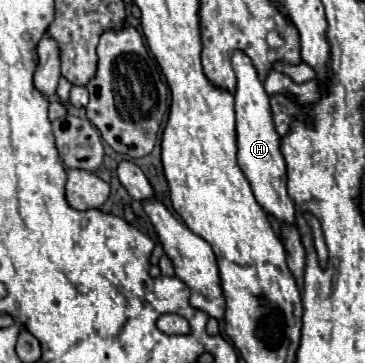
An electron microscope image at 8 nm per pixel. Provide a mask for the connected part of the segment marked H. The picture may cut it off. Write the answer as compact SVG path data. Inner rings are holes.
M236 52L232 56L232 66L238 78L236 84L236 134L238 134L238 164L246 178L250 180L252 192L258 200L258 204L274 216L280 224L294 224L294 202L288 196L286 188L286 162L280 152L282 138L278 136L274 128L274 120L270 116L270 98L258 80L258 74L250 62L250 58L242 52Z

